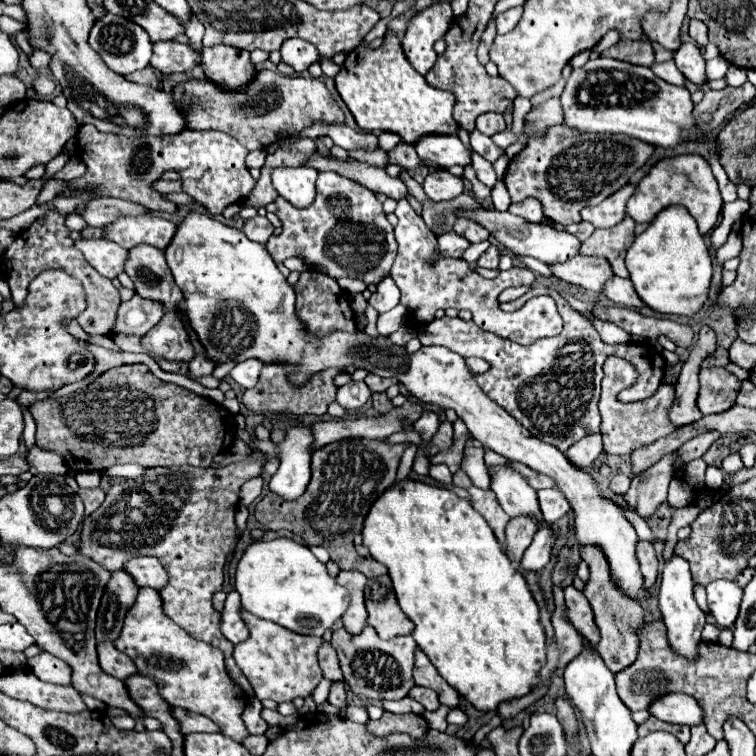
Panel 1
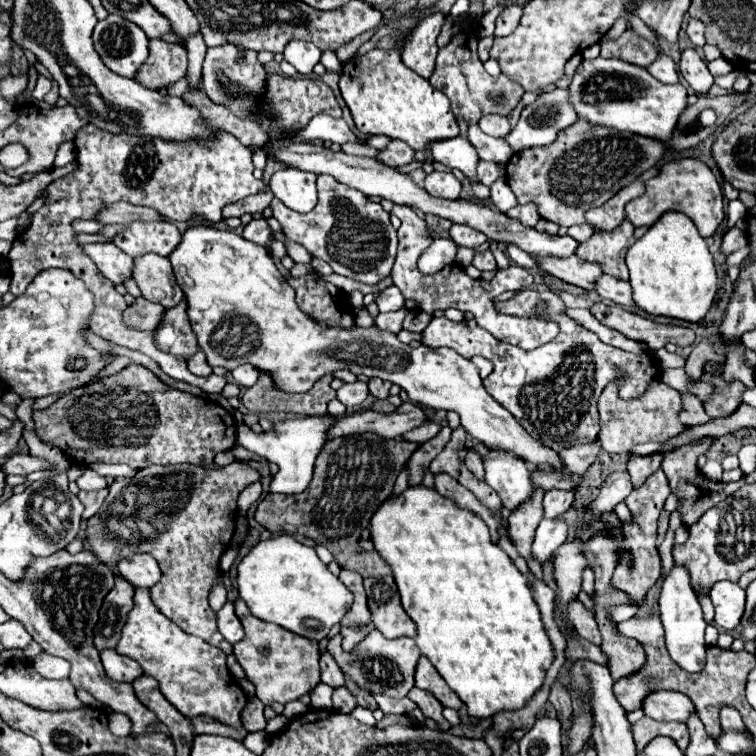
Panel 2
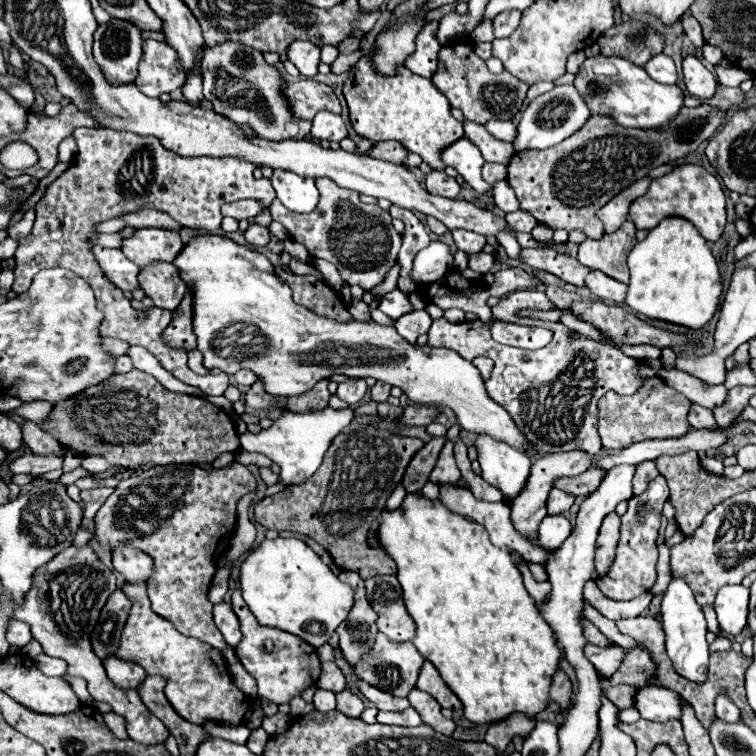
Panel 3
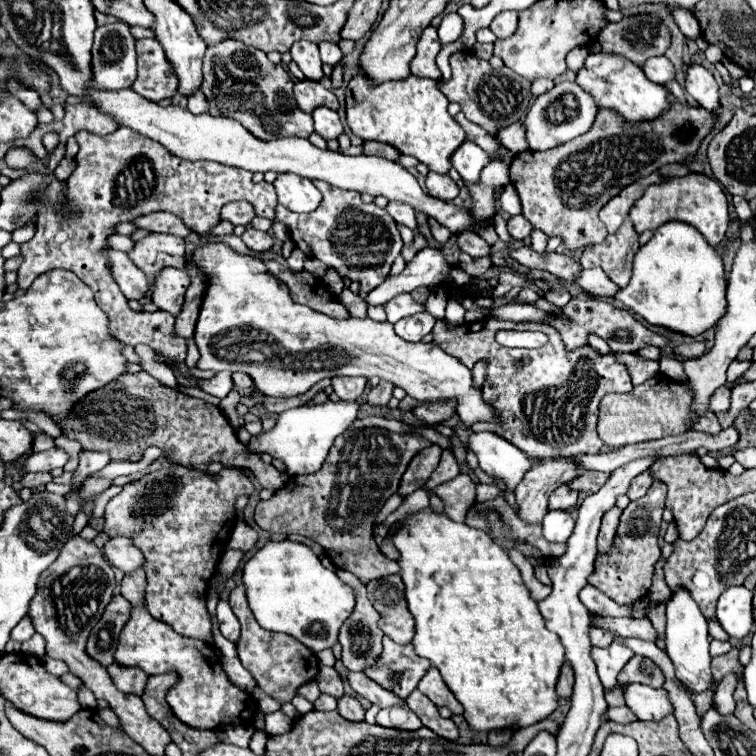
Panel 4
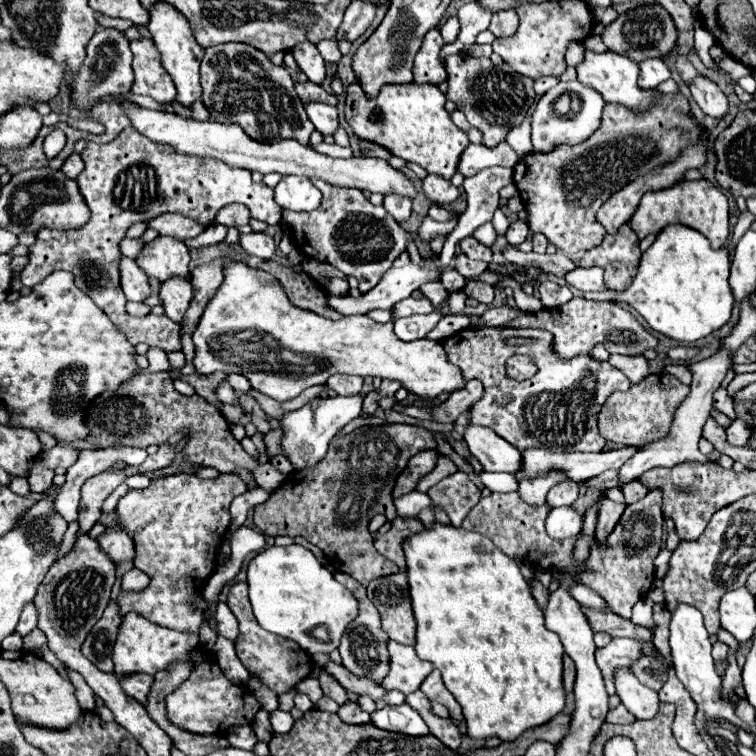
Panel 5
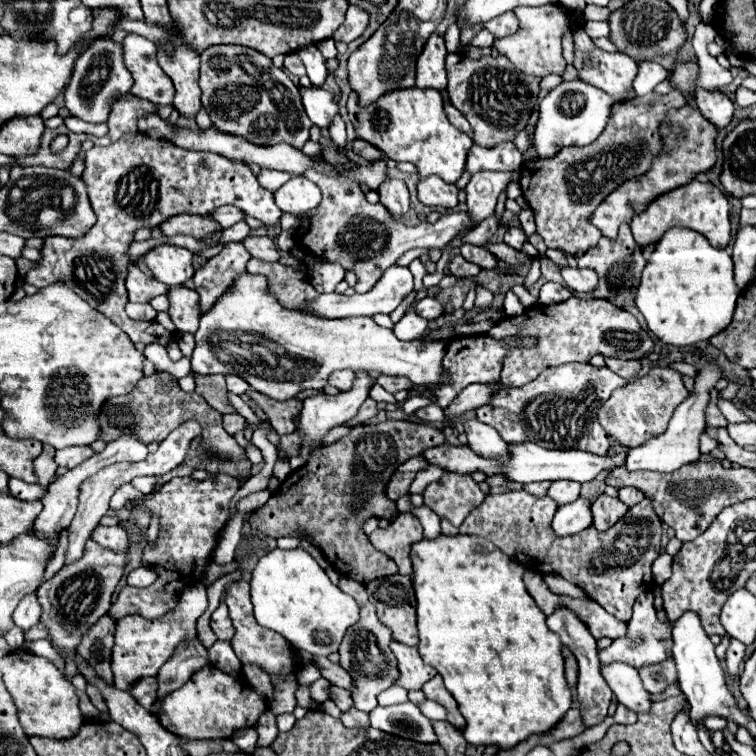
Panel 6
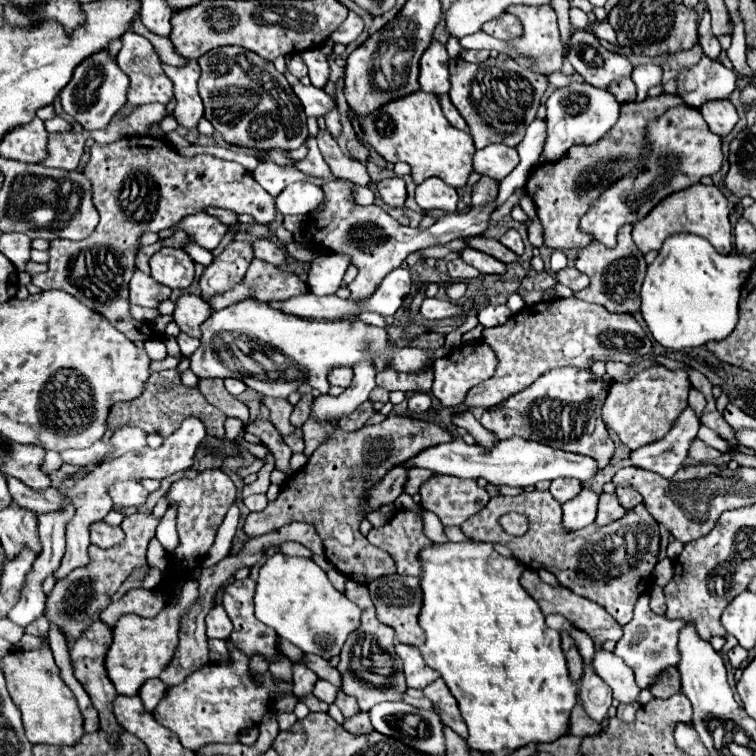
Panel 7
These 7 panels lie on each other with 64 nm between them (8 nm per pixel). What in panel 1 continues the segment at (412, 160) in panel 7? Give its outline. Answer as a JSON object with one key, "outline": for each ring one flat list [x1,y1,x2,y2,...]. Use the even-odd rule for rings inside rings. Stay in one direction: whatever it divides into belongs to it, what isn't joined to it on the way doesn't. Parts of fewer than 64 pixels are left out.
{"outline":[[388,34,384,44,376,50,362,44,350,52,334,80,342,100,364,132,394,132,406,144,416,144,420,136,454,134,458,130,458,124,452,118,454,94,428,86,424,76,410,68,400,40,394,34]]}

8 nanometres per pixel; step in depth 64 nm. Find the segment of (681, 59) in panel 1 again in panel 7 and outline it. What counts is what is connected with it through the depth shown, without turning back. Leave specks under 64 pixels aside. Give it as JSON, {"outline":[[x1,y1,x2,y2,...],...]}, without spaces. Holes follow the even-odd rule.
{"outline":[[716,100,710,104,702,104,700,112,704,120,708,122,708,128,718,136,728,136,738,122,738,112,728,100]]}

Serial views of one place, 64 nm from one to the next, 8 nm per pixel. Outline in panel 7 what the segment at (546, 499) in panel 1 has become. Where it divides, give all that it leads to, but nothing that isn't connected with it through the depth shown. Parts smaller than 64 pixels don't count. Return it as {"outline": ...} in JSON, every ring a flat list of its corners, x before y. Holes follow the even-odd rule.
{"outline":[[556,478,556,480,552,480,552,486,550,486,552,496,554,496,560,504,572,500,580,490,582,490,580,480,572,480,572,478]]}

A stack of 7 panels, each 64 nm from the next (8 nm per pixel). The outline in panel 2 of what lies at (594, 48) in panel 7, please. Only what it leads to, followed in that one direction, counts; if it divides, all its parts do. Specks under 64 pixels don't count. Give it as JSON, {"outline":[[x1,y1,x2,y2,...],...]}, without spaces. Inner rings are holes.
{"outline":[[594,58,584,60,570,84,572,104,578,110,582,120,592,124,634,132,640,136,656,138,656,140,670,140,672,130,686,108,686,90,682,84,662,84,642,66,632,66,618,58]]}

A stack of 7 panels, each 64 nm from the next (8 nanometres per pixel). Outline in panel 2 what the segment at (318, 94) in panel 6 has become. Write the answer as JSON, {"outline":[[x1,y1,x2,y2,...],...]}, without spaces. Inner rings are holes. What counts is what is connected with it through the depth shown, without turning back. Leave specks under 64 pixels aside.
{"outline":[[320,114,310,124,296,136,298,142,308,142,308,140,330,140,336,144,346,144,346,142,358,142,358,138,352,134,348,124,342,118,332,118,328,114]]}

